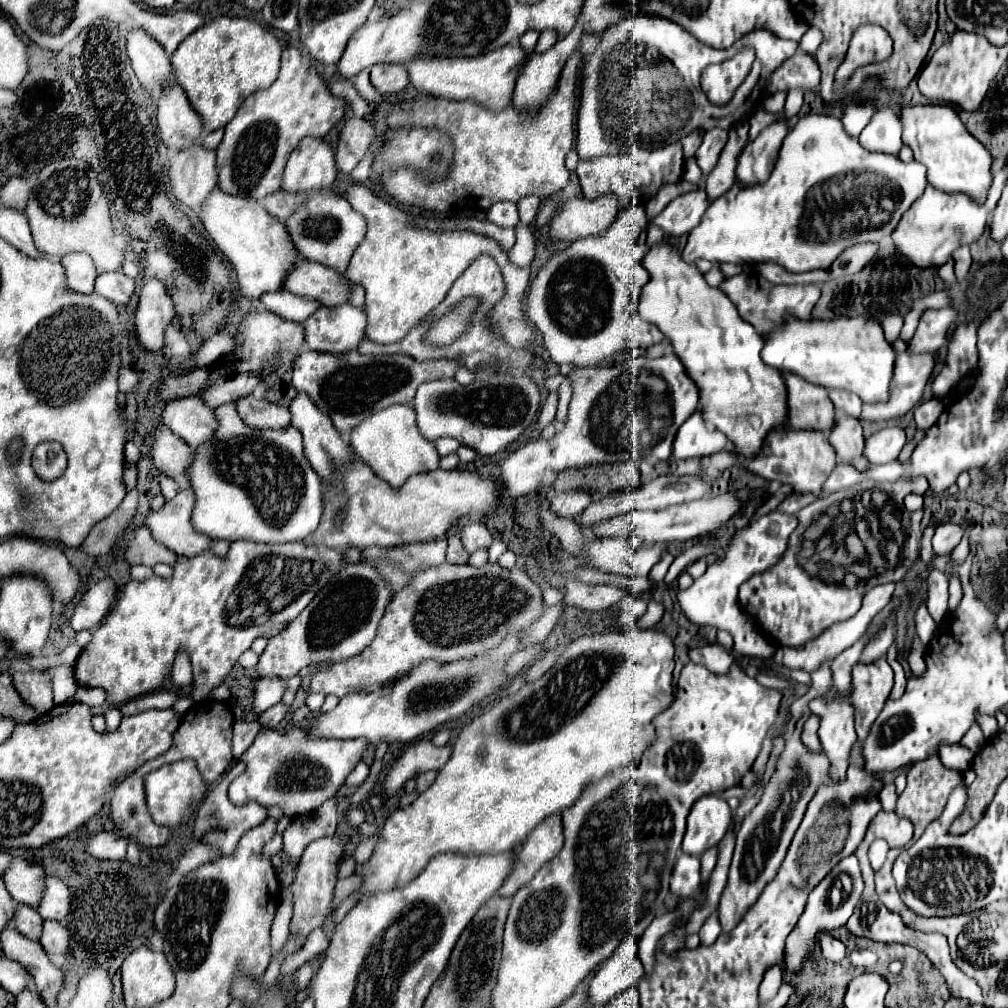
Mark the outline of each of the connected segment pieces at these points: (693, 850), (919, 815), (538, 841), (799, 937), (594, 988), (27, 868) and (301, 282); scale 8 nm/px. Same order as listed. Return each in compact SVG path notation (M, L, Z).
M707 795L691 807L687 831L681 849L687 855L701 857L707 849L717 847L731 821L731 809L719 795Z
M931 755L931 759L923 759L919 763L913 763L911 769L907 771L907 787L899 795L895 813L901 815L901 817L907 817L915 825L915 837L921 837L921 833L925 831L925 827L943 813L945 803L947 803L951 791L955 787L959 787L959 785L963 785L961 773L959 771L945 769L941 765L939 757L937 755Z
M551 815L523 843L513 873L505 879L503 887L499 889L501 897L513 897L515 891L527 885L543 863L549 863L563 847L563 829L561 829L561 815Z
M851 855L847 859L843 859L841 863L837 863L831 873L809 893L809 901L807 901L807 907L805 907L805 913L801 915L795 931L787 937L787 947L785 947L785 963L791 971L797 971L805 953L813 949L813 945L817 943L817 939L835 929L835 927L841 927L847 923L847 919L851 917L853 913L853 907L855 903L859 901L859 895L863 891L863 879L861 879L861 871L859 871L859 863L857 863L857 857Z
M625 937L591 979L589 995L593 1005L607 1003L611 997L623 993L629 985L637 983L643 973L643 963L637 955L637 937Z
M13 857L7 871L3 873L5 887L17 903L35 907L41 899L45 871L41 865L33 865L23 857Z
M297 259L283 281L283 289L301 297L321 301L327 307L335 307L347 301L347 283L331 267Z

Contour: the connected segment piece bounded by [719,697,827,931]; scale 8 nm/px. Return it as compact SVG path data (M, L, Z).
M807 697L791 703L791 721L789 729L785 731L785 749L775 761L773 775L767 779L763 795L755 809L745 815L739 831L737 831L737 845L733 853L733 863L729 867L729 879L723 889L721 901L719 901L719 921L723 931L731 931L735 923L741 919L741 915L747 911L747 907L759 897L763 887L775 877L785 851L803 819L803 813L813 799L815 791L823 783L827 775L827 755L823 751L817 751L811 755L803 743L799 743L799 731L803 729L805 717L807 717Z

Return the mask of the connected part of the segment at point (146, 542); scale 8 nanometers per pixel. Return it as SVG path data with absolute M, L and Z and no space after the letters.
M139 527L135 535L129 541L129 547L125 551L125 561L131 565L147 565L153 567L157 563L175 563L175 553L165 549L161 543L157 543L147 527Z

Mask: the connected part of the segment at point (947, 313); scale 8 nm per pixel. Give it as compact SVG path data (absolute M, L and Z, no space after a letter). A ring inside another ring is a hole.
M949 307L925 311L913 339L907 343L907 351L939 351L947 343L947 331L955 319L957 313Z

